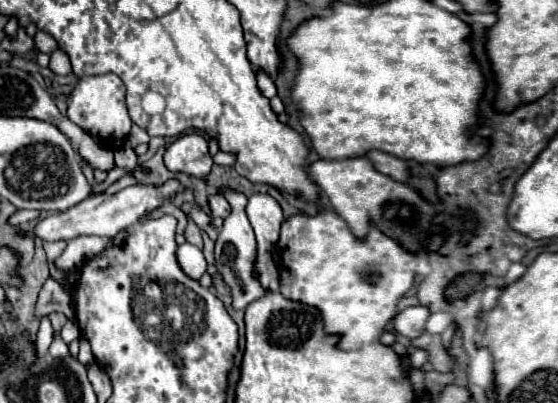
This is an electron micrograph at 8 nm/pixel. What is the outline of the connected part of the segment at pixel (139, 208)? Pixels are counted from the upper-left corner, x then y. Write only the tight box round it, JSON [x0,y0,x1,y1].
[20,179,180,241]

